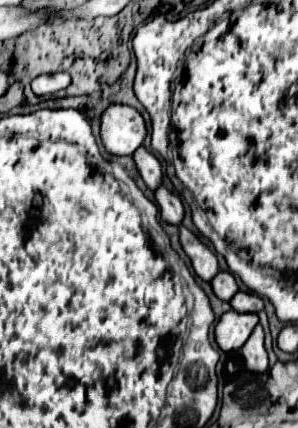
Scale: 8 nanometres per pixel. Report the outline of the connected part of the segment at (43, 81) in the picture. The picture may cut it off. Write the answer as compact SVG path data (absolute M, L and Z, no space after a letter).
M57 72L57 74L45 74L45 76L37 76L31 82L31 88L37 96L45 96L45 94L53 94L59 90L65 90L71 84L71 76L65 72Z

